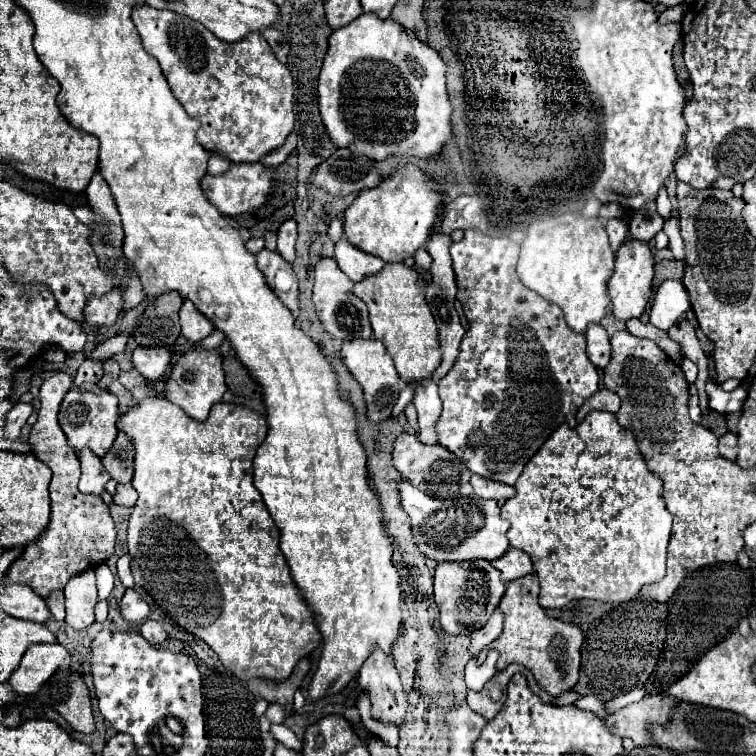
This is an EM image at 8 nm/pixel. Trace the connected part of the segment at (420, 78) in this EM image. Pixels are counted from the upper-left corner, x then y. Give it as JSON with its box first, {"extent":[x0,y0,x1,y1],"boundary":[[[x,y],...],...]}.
{"extent":[318,13,452,159],"boundary":[[[362,13],[356,21],[330,35],[328,53],[320,69],[318,107],[330,141],[336,147],[350,149],[354,155],[370,159],[388,159],[392,155],[416,155],[422,159],[436,157],[436,153],[440,153],[444,143],[452,137],[452,105],[448,101],[444,73],[446,65],[438,51],[422,43],[412,31],[392,19],[382,21],[374,13]]]}

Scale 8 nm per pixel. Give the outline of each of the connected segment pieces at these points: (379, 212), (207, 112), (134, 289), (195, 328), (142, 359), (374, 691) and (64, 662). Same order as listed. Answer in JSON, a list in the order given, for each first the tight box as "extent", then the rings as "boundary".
[{"extent":[344,165,454,263],"boundary":[[[402,165],[376,187],[360,191],[356,201],[344,211],[344,233],[362,251],[376,255],[386,263],[402,263],[412,257],[416,249],[426,245],[430,229],[438,221],[436,217],[444,205],[444,185],[454,181],[454,171],[450,171],[444,179],[434,179],[418,167]]]},{"extent":[132,5,296,163],"boundary":[[[148,5],[136,7],[132,11],[132,19],[142,37],[144,49],[158,59],[176,99],[182,103],[190,117],[200,121],[196,139],[208,153],[226,157],[232,163],[260,163],[266,155],[284,145],[296,123],[294,77],[288,65],[276,59],[274,51],[262,35],[248,35],[248,39],[228,45],[216,39],[204,25],[196,23],[194,19]]]},{"extent":[124,277,144,311],"boundary":[[[134,277],[132,283],[130,283],[130,287],[128,287],[126,293],[124,293],[124,311],[136,307],[142,299],[144,299],[144,295],[142,295],[142,291],[140,291],[140,283],[138,283],[138,279]]]},{"extent":[180,299,214,343],"boundary":[[[184,299],[184,305],[180,309],[180,325],[182,325],[182,335],[194,343],[202,341],[214,331],[214,323],[204,313],[200,313],[188,299]]]},{"extent":[132,347,174,381],"boundary":[[[136,347],[132,353],[134,369],[148,381],[158,381],[174,367],[170,347]]]},{"extent":[358,649,406,723],"boundary":[[[382,649],[372,651],[372,655],[362,663],[358,673],[358,685],[368,689],[372,695],[372,717],[384,723],[402,723],[406,711],[404,689],[400,683],[394,657]]]},{"extent":[10,643,70,693],"boundary":[[[34,643],[26,649],[20,667],[10,677],[10,687],[18,693],[36,693],[38,687],[60,667],[70,667],[70,653],[60,643]]]}]

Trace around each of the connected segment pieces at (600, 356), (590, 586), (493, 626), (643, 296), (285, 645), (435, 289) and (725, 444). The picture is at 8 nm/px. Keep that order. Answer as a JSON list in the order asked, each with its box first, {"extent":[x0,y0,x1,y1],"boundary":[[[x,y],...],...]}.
[{"extent":[586,325,610,367],"boundary":[[[588,325],[586,353],[596,367],[606,367],[610,361],[610,337],[602,325]]]},{"extent":[500,411,672,609],"boundary":[[[592,411],[574,429],[570,429],[568,425],[556,429],[548,437],[548,443],[544,443],[544,447],[540,447],[540,451],[528,461],[528,467],[524,467],[514,489],[516,489],[516,495],[502,505],[500,517],[510,523],[510,529],[508,529],[510,545],[526,551],[530,555],[532,563],[534,563],[534,571],[540,579],[540,599],[538,599],[538,603],[542,607],[556,609],[556,607],[564,607],[566,603],[570,603],[574,599],[596,599],[596,601],[604,601],[604,603],[624,603],[624,601],[634,599],[642,585],[660,581],[666,575],[666,547],[668,547],[670,529],[672,529],[672,515],[668,513],[664,499],[662,499],[662,481],[652,471],[648,471],[632,431],[620,427],[618,421],[616,421],[616,415],[612,415],[608,411]]]},{"extent":[468,611,502,653],"boundary":[[[496,611],[482,629],[478,629],[478,631],[474,631],[470,635],[472,639],[470,639],[468,651],[470,653],[478,653],[484,645],[490,645],[500,635],[500,629],[502,629],[502,615],[500,615],[500,611]]]},{"extent":[608,239,654,321],"boundary":[[[628,239],[616,251],[616,269],[608,281],[608,293],[612,299],[612,315],[618,321],[628,321],[640,317],[650,295],[652,295],[652,277],[654,277],[654,259],[650,247],[644,241]]]},{"extent":[116,395,322,681],"boundary":[[[160,395],[160,397],[146,397],[142,403],[126,409],[118,417],[116,427],[118,427],[118,431],[128,435],[128,439],[132,441],[134,451],[136,451],[132,485],[140,497],[132,509],[130,521],[128,521],[128,549],[130,549],[130,559],[132,559],[130,567],[132,567],[132,575],[134,575],[136,585],[146,589],[150,593],[150,597],[162,607],[162,611],[172,621],[176,621],[188,633],[194,633],[196,637],[206,641],[216,651],[222,665],[230,673],[234,673],[238,679],[248,681],[254,677],[262,677],[262,679],[270,679],[270,681],[284,681],[292,673],[296,663],[320,645],[322,635],[320,635],[320,629],[316,627],[316,617],[314,617],[310,605],[300,595],[300,589],[290,575],[290,567],[284,559],[284,553],[278,547],[280,545],[280,529],[276,527],[270,511],[266,509],[262,495],[254,487],[252,459],[254,459],[254,453],[256,453],[258,445],[264,441],[264,435],[268,431],[266,417],[256,413],[250,407],[220,401],[212,407],[212,415],[208,415],[206,421],[196,421],[196,419],[190,419],[190,415],[186,415],[178,405],[174,405],[172,401],[168,401],[166,397]]]},{"extent":[426,233,464,383],"boundary":[[[432,233],[432,239],[428,241],[426,249],[428,253],[432,255],[434,263],[432,263],[432,281],[428,285],[428,291],[426,291],[426,299],[428,299],[428,305],[434,313],[434,319],[436,319],[436,327],[438,327],[438,337],[440,337],[440,351],[442,351],[442,363],[438,365],[438,369],[432,373],[432,379],[438,383],[442,377],[446,377],[446,373],[450,371],[456,355],[458,355],[458,345],[460,345],[460,339],[464,335],[464,327],[460,325],[460,319],[458,319],[458,313],[454,309],[454,299],[456,299],[456,281],[454,281],[454,271],[452,271],[452,259],[448,255],[448,247],[450,247],[452,239],[450,235],[440,235],[440,233]]]},{"extent":[718,433,736,459],"boundary":[[[726,433],[718,439],[718,451],[722,457],[726,459],[736,459],[736,435],[734,433]]]}]

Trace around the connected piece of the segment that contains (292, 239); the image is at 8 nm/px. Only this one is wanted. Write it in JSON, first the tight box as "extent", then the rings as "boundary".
{"extent":[278,219,296,261],"boundary":[[[286,219],[280,229],[278,229],[278,253],[286,259],[286,261],[294,261],[294,245],[296,245],[296,221],[294,219]]]}

